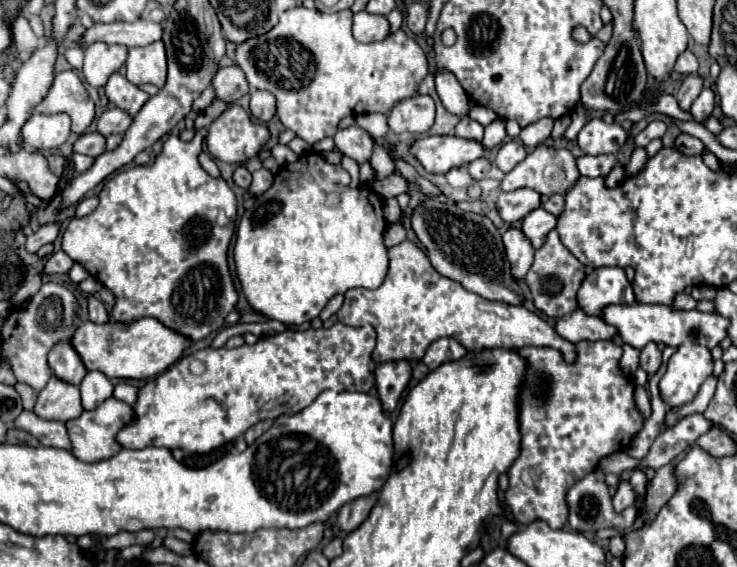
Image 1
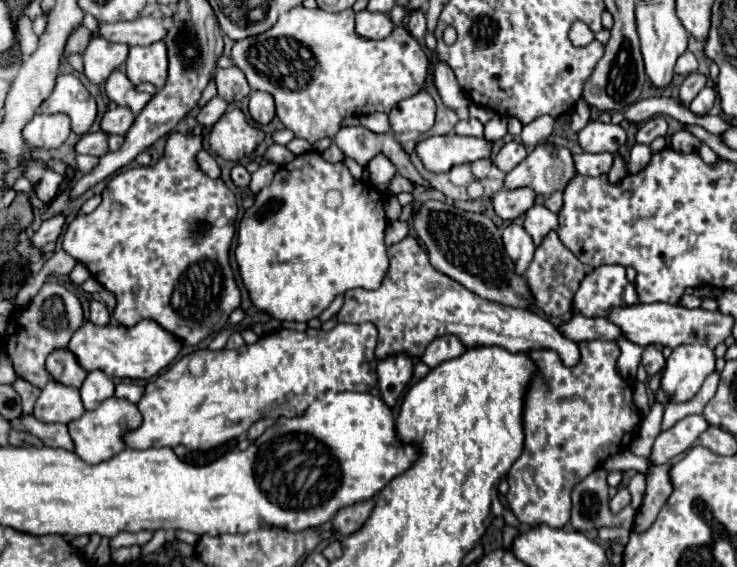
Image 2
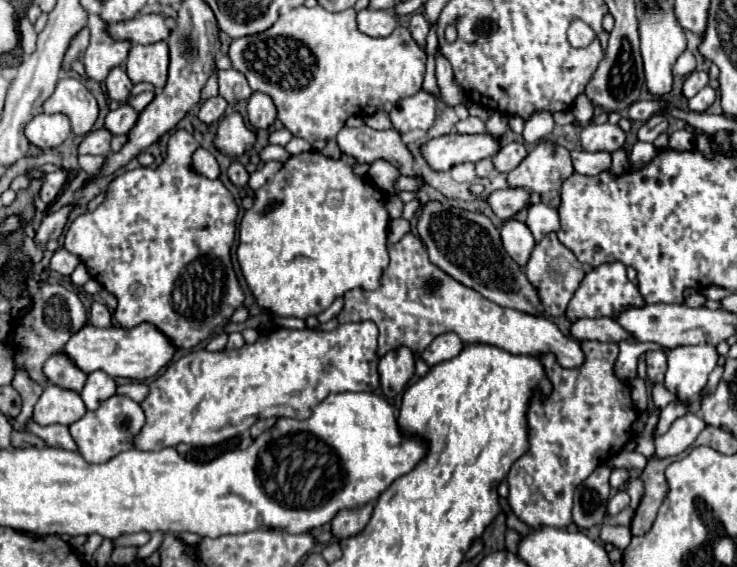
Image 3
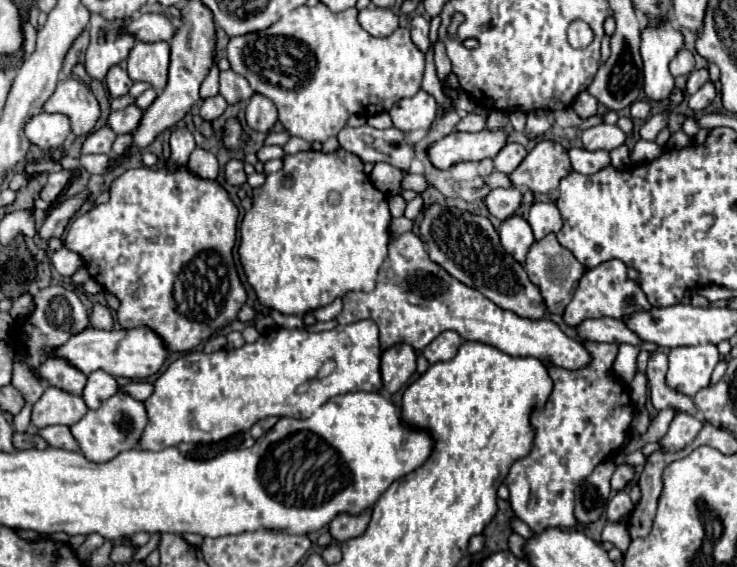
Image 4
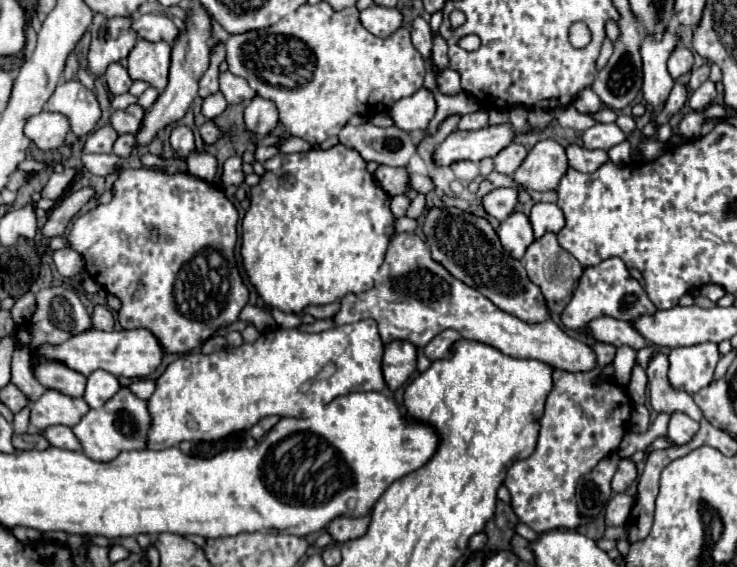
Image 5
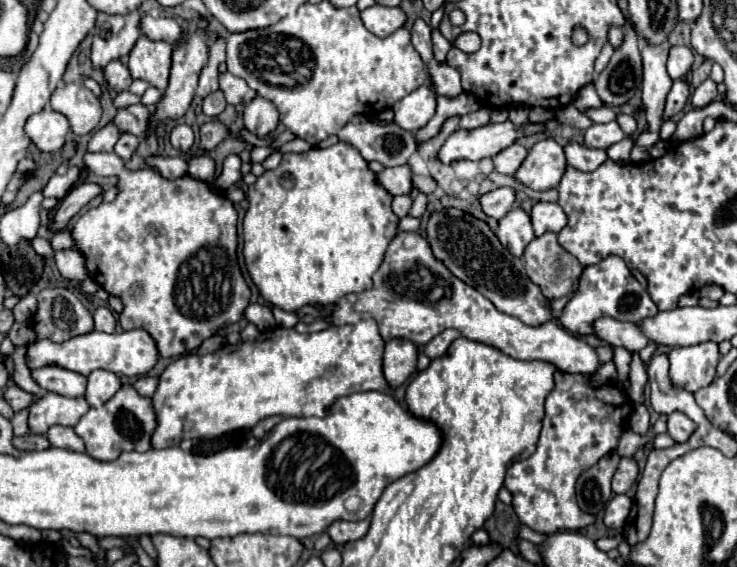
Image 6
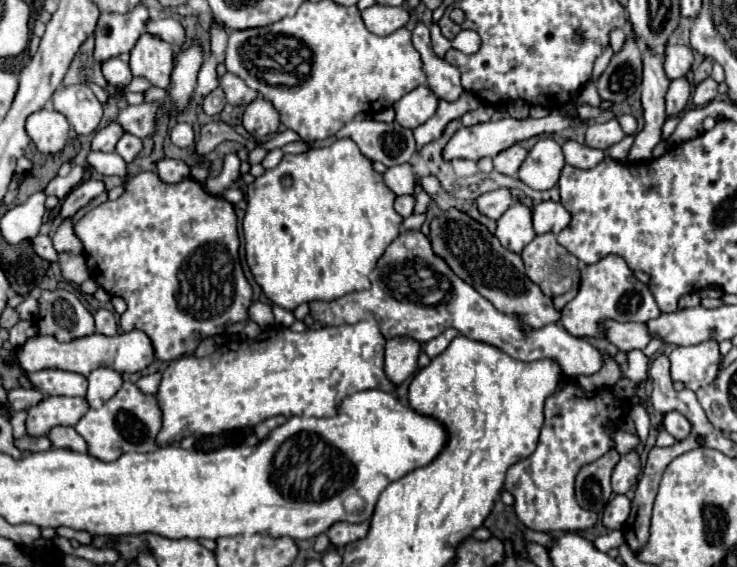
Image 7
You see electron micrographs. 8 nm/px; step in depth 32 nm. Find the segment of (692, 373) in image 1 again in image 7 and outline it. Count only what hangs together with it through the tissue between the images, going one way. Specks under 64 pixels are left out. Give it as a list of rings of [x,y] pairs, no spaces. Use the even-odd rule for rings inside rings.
[[[716,340],[696,346],[678,346],[670,354],[670,376],[674,382],[682,382],[688,390],[696,392],[716,378],[720,358]]]

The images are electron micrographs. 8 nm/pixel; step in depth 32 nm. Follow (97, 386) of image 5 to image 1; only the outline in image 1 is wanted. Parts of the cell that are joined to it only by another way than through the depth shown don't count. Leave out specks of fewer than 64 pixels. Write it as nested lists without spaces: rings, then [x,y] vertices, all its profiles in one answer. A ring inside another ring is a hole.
[[[88,372],[84,380],[80,382],[80,394],[82,394],[82,408],[92,410],[100,406],[106,398],[112,396],[114,386],[102,372]]]

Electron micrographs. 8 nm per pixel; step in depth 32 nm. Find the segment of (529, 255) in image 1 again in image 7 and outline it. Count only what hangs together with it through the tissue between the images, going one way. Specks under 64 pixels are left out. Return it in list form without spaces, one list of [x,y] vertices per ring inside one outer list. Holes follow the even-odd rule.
[[[516,202],[498,220],[494,234],[500,240],[500,244],[504,244],[504,248],[508,248],[514,254],[520,254],[524,246],[536,236],[532,228],[532,212],[522,202]]]

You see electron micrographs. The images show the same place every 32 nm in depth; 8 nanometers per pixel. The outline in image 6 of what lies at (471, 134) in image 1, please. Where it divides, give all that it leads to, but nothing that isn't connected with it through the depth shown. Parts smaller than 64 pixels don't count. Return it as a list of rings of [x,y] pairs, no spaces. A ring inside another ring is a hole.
[[[480,108],[476,112],[470,112],[466,116],[460,118],[460,128],[464,130],[472,130],[472,128],[480,128],[484,124],[490,122],[490,110],[488,108]]]

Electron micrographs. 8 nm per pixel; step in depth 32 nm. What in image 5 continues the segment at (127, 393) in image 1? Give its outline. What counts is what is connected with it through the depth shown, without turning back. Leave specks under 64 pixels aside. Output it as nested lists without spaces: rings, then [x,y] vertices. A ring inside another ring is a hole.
[[[136,380],[136,382],[132,382],[128,388],[130,388],[130,392],[132,392],[134,396],[138,396],[140,400],[148,400],[148,396],[152,396],[154,382],[152,382],[152,380]]]

